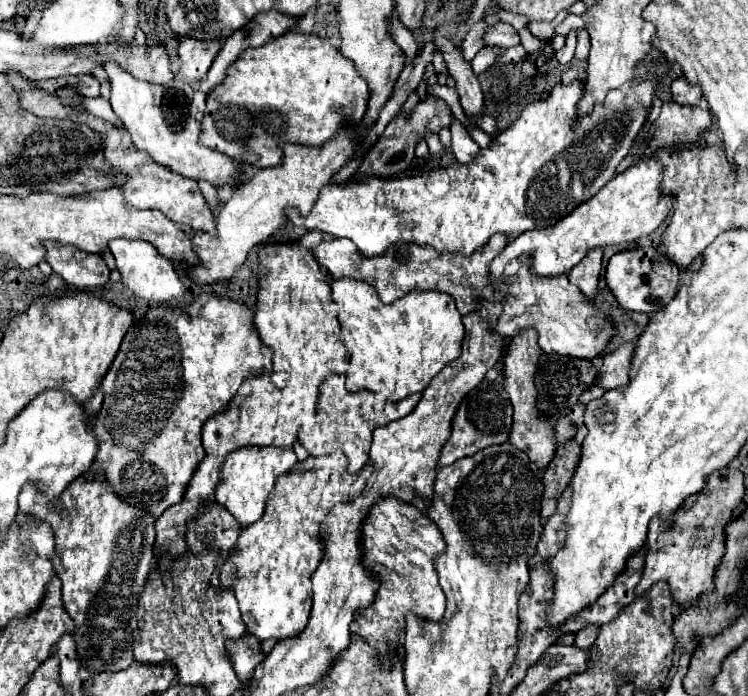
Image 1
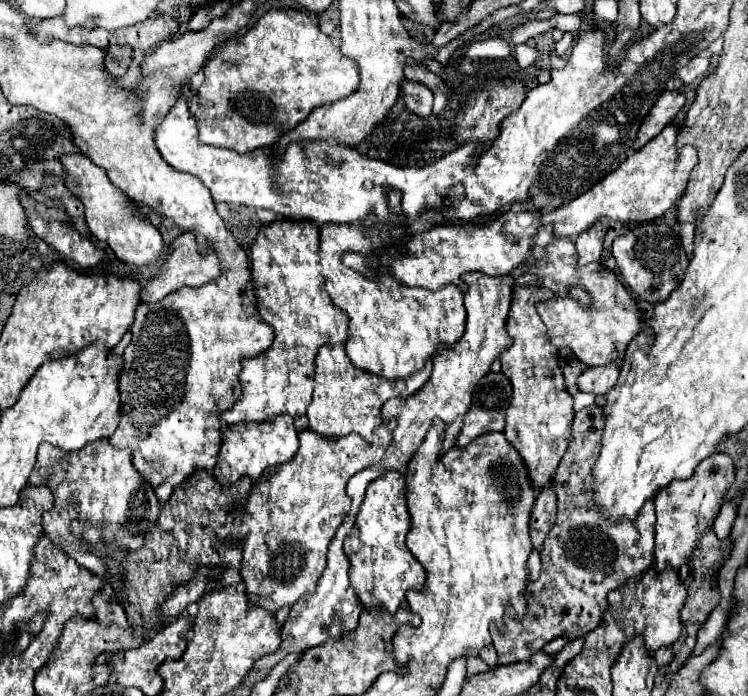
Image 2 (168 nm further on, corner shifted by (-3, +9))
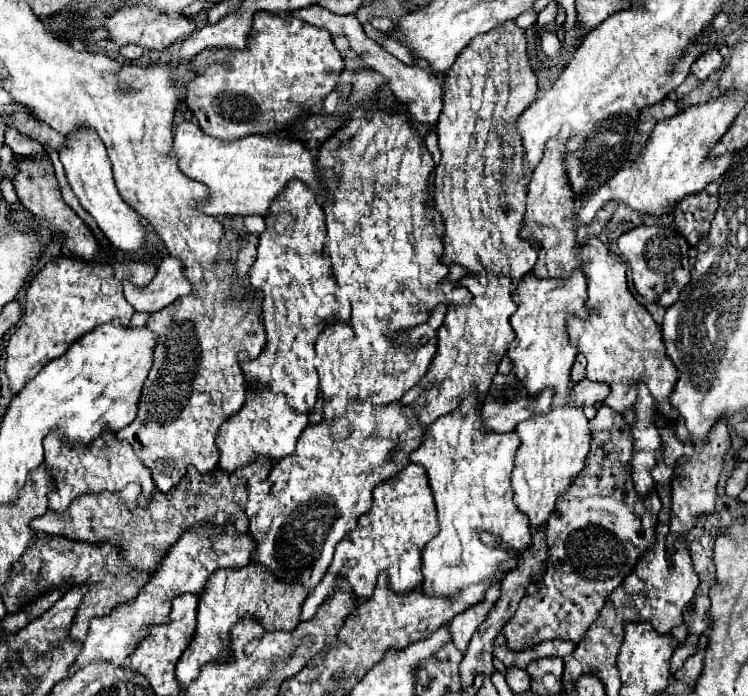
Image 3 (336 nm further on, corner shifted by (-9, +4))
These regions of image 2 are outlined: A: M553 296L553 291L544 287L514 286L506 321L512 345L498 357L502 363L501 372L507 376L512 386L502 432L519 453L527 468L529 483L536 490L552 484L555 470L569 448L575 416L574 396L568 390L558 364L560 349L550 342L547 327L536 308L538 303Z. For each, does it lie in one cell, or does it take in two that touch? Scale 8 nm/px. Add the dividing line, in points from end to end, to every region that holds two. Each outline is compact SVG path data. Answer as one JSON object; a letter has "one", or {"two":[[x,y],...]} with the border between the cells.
{"A":"one"}

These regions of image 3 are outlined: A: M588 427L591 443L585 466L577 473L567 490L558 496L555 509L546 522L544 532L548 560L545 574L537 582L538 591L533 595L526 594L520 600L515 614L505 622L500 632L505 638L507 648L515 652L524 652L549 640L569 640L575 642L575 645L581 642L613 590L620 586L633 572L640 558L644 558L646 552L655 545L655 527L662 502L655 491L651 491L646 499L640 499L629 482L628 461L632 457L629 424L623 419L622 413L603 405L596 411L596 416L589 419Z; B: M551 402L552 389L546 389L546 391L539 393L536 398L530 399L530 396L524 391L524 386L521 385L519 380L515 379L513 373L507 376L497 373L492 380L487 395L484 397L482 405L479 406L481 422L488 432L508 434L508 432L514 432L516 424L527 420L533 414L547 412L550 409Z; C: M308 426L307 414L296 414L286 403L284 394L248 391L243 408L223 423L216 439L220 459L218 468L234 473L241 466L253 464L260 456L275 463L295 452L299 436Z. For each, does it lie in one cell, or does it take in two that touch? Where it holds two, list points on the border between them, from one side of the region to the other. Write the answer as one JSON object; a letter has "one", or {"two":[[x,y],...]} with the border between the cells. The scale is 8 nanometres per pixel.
{"A":"one","B":"one","C":"one"}

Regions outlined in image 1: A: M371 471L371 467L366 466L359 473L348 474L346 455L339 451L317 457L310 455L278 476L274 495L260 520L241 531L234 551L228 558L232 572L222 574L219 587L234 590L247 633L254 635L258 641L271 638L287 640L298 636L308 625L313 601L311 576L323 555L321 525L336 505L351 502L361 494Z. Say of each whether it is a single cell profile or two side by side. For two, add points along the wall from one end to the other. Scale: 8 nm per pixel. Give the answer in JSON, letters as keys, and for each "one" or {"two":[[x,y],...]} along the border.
{"A":"one"}

